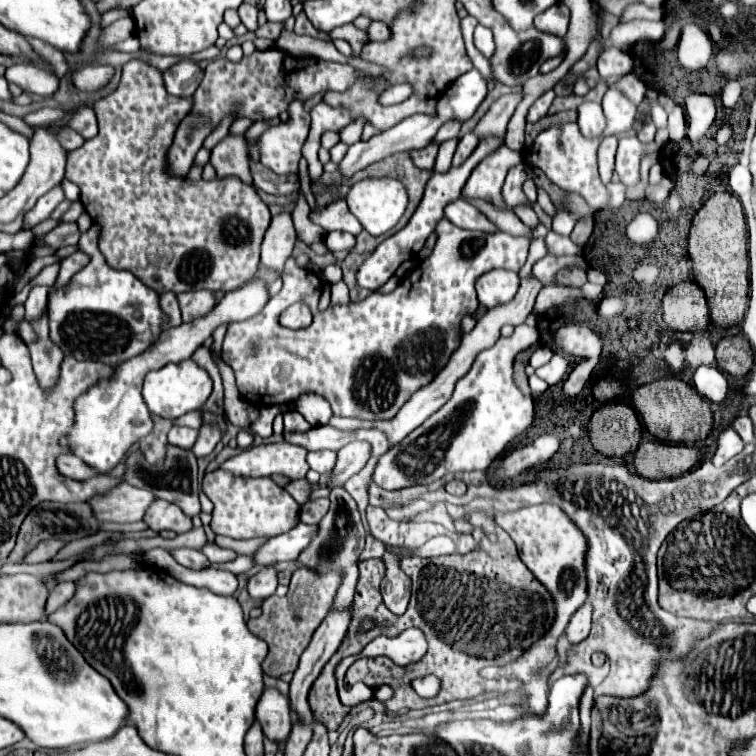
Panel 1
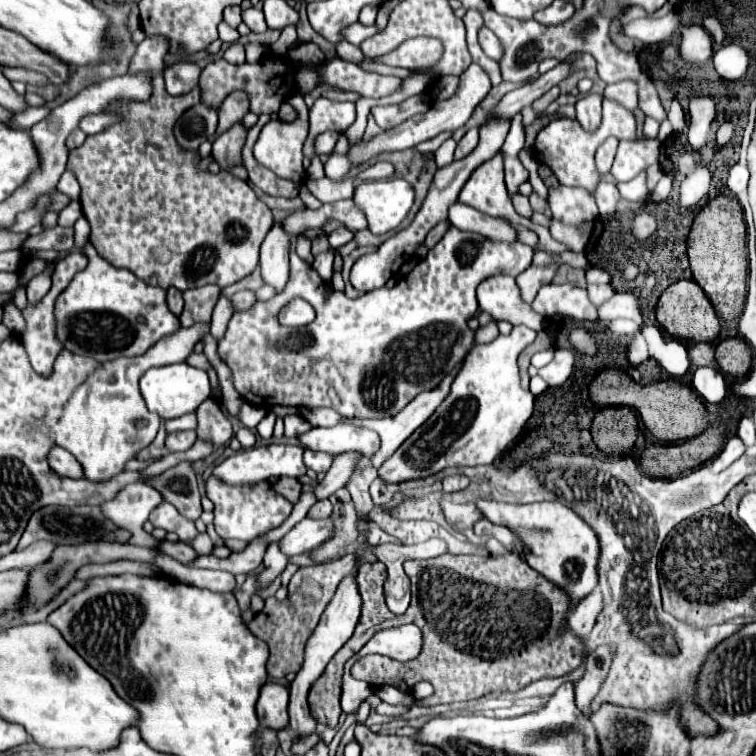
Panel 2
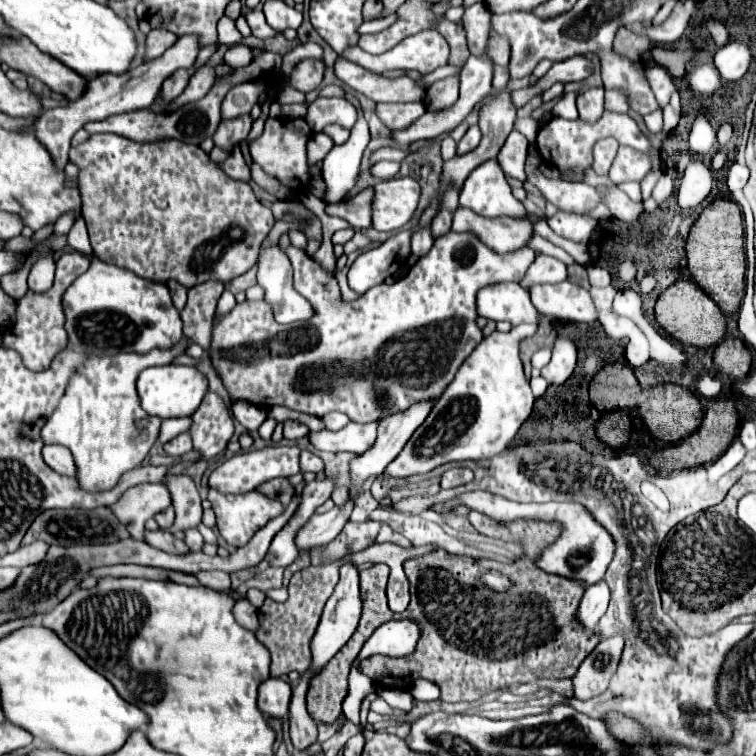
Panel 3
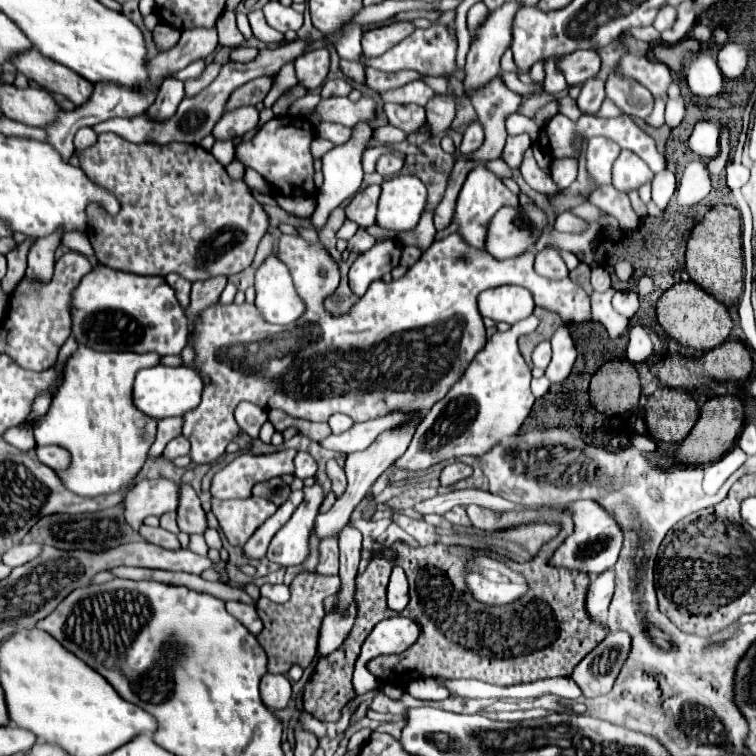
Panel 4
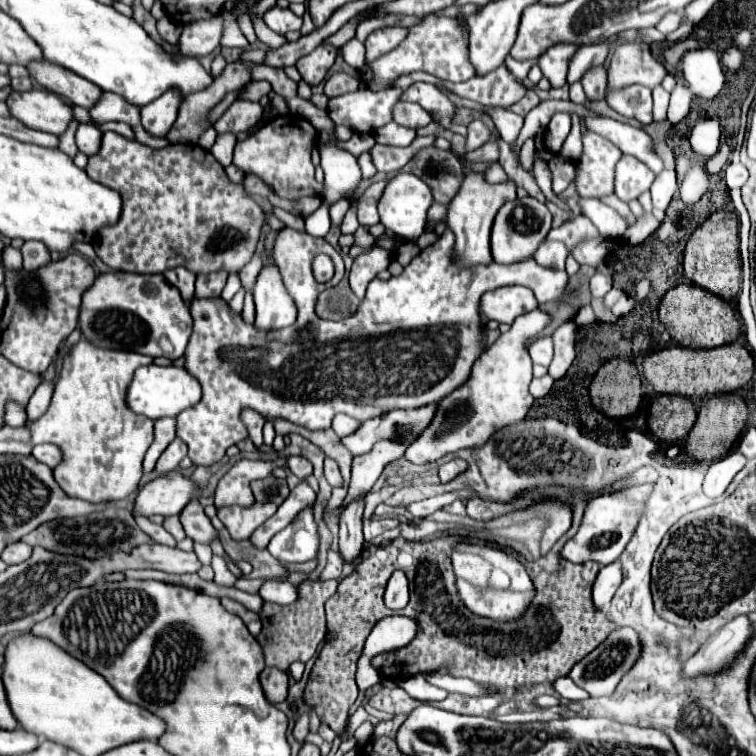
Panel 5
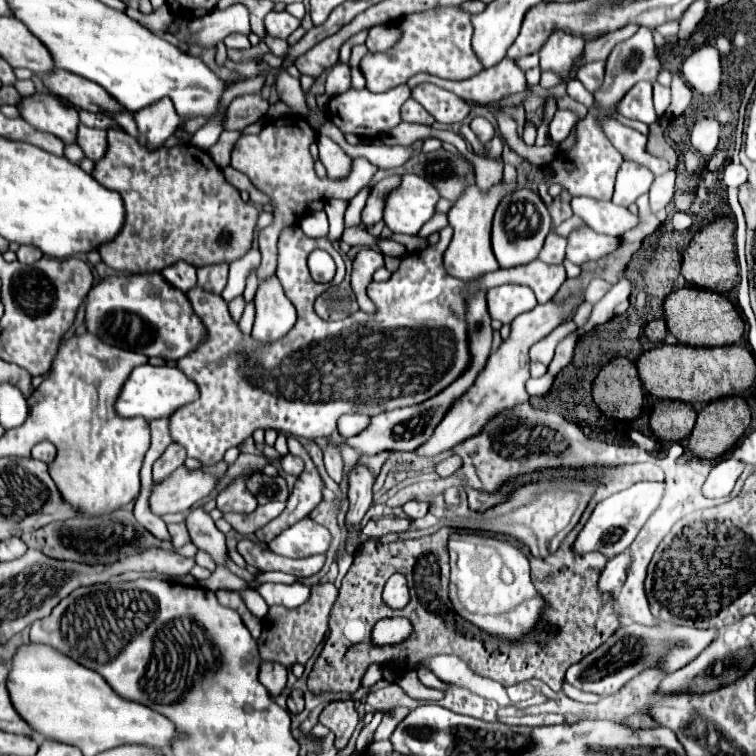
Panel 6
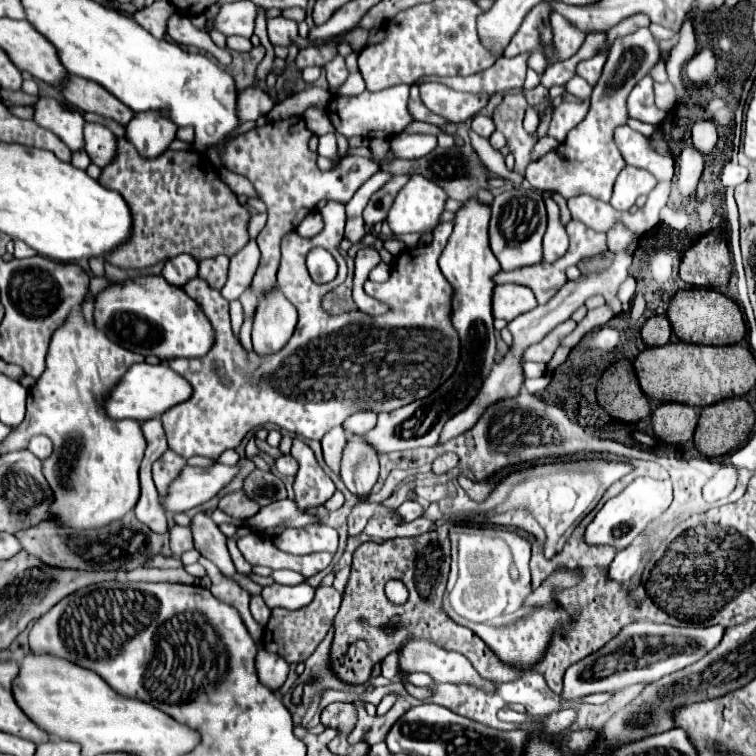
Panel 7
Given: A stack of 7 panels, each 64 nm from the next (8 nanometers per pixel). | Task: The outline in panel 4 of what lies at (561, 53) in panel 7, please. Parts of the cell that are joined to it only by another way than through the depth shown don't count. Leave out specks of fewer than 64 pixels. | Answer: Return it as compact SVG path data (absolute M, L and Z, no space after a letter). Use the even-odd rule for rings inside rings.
M552 56L550 60L546 60L546 62L544 62L544 70L546 70L544 92L546 92L546 94L556 94L556 92L562 92L562 90L566 88L566 80L564 80L564 76L560 74L558 60L560 60L560 58Z

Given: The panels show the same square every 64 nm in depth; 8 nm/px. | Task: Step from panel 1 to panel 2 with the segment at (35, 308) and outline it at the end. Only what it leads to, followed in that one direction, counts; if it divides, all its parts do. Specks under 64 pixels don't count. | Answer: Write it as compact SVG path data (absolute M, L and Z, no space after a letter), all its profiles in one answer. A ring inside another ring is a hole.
M50 262L40 274L32 276L28 286L26 286L26 292L28 292L28 302L38 302L52 286L52 272L54 272L54 264Z

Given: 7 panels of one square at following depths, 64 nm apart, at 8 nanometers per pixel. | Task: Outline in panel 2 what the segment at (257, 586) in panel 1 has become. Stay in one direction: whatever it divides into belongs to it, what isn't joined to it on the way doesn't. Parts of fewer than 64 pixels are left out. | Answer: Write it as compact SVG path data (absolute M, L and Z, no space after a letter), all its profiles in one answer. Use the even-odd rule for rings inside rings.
M272 542L268 546L268 550L266 550L266 556L264 556L264 566L266 568L264 568L262 576L260 576L260 584L262 586L270 584L286 568L286 564L288 564L288 556L280 550L278 542Z

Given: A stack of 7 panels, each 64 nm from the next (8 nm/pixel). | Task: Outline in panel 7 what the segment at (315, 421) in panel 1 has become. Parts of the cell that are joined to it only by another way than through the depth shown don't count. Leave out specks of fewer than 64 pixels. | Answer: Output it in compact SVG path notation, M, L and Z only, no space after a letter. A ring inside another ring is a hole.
M358 412L358 414L352 414L344 422L344 430L348 434L352 434L352 432L364 434L364 432L370 432L370 428L374 428L374 426L376 426L376 412Z

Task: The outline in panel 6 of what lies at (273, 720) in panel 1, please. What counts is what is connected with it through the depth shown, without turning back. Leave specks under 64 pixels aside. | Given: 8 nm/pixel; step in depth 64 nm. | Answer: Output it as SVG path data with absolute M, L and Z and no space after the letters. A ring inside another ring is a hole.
M262 660L262 664L260 664L260 682L268 688L268 692L272 696L278 696L284 690L286 676L288 676L288 670L282 664L272 664L272 662Z

